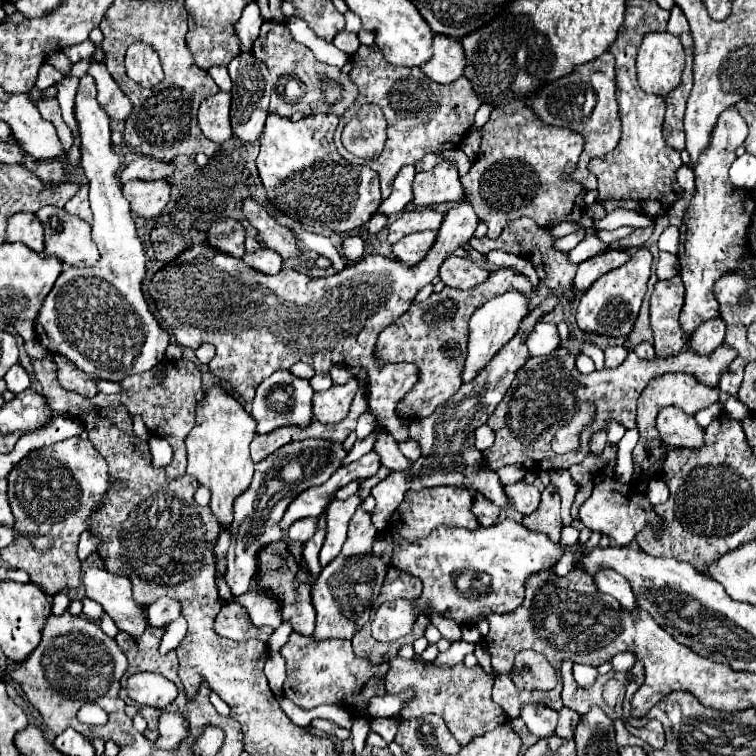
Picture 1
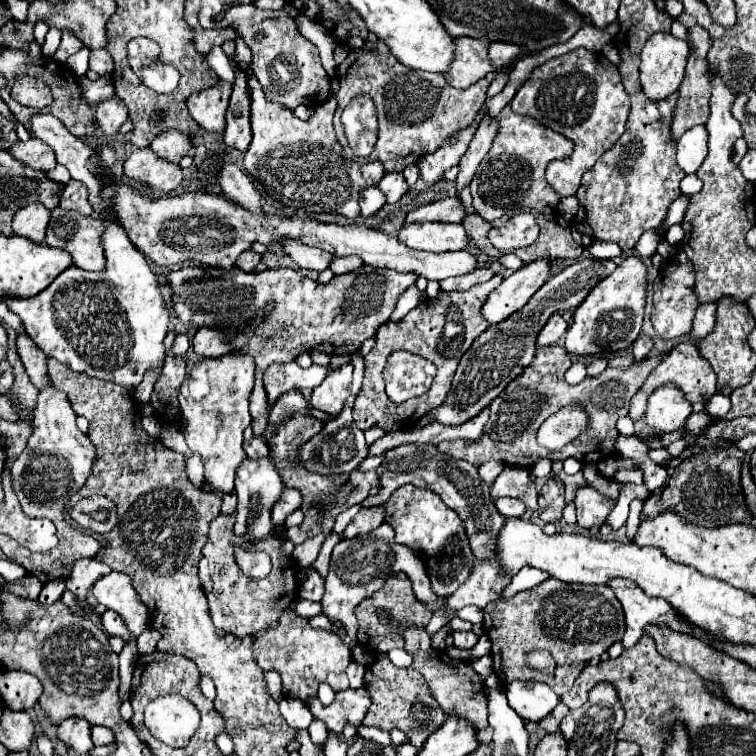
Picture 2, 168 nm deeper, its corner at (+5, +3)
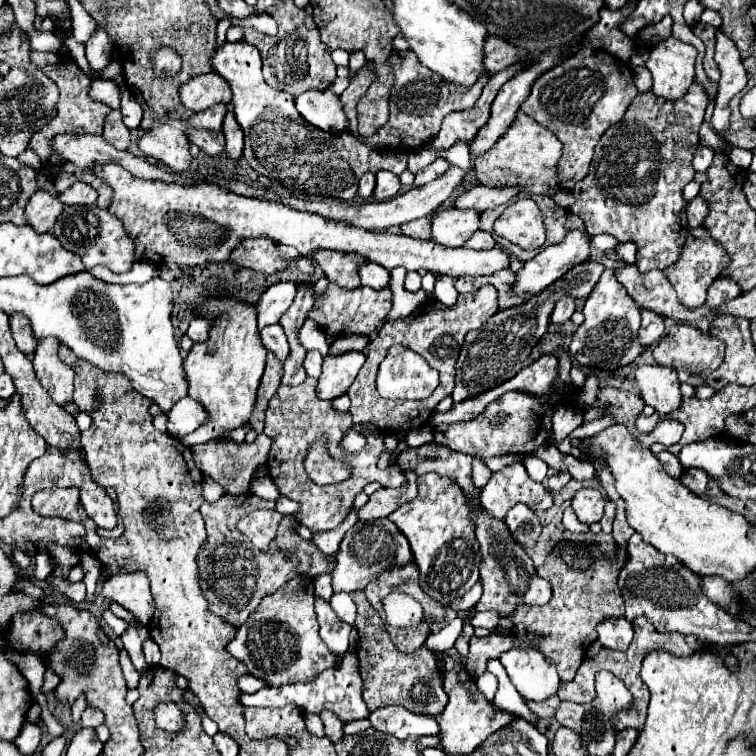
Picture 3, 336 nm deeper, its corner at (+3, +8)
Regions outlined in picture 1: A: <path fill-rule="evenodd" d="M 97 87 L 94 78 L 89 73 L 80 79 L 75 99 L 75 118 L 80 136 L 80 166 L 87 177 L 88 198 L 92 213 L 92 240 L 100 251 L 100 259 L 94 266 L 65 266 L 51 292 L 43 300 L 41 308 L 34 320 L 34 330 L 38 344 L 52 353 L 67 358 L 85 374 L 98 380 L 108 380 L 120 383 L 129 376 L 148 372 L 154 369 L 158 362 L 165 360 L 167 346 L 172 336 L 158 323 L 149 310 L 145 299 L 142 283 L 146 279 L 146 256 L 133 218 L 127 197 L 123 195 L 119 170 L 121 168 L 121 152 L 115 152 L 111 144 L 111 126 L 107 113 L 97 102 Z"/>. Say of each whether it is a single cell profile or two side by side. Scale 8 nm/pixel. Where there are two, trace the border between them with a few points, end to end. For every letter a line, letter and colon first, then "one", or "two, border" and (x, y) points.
A: one

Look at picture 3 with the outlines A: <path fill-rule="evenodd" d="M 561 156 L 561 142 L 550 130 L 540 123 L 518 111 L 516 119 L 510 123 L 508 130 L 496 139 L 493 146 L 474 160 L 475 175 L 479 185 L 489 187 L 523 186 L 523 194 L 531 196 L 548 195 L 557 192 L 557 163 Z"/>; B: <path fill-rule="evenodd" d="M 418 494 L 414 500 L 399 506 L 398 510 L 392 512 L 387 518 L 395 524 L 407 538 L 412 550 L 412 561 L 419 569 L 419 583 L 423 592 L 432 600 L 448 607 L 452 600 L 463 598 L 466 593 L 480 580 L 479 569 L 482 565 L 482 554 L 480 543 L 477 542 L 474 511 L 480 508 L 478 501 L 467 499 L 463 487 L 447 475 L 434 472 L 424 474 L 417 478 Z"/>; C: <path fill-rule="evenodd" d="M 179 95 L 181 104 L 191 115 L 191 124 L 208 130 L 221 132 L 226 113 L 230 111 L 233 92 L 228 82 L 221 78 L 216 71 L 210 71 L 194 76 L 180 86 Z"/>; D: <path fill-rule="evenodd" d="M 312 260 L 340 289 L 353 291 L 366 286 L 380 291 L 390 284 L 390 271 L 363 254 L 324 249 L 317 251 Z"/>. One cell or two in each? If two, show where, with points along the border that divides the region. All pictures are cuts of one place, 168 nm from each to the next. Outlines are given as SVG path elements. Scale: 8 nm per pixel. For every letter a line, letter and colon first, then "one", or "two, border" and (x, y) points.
A: one
B: one
C: two, border (229, 104), (227, 102), (218, 102), (206, 109), (190, 114)
D: two, border (370, 262), (365, 262), (358, 269), (360, 283), (363, 286)

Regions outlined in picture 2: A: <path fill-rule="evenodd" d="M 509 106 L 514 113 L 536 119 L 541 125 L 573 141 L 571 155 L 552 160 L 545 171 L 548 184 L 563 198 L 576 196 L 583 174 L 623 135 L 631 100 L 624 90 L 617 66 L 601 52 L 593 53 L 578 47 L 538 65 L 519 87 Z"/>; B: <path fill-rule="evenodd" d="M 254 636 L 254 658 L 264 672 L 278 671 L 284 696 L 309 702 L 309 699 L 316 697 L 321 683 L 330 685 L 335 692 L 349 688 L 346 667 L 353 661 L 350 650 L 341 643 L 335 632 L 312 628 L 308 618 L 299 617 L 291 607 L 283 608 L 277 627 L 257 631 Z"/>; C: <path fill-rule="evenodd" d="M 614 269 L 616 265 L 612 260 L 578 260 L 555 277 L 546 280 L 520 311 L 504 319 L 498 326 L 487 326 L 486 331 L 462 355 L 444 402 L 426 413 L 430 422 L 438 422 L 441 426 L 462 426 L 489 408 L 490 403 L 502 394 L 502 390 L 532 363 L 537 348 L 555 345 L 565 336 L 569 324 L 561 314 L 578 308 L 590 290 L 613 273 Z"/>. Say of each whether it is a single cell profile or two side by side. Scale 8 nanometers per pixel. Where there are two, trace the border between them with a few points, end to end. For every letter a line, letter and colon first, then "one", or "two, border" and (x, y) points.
A: one
B: one
C: two, border (560, 314), (555, 312), (541, 327), (534, 340), (537, 347)

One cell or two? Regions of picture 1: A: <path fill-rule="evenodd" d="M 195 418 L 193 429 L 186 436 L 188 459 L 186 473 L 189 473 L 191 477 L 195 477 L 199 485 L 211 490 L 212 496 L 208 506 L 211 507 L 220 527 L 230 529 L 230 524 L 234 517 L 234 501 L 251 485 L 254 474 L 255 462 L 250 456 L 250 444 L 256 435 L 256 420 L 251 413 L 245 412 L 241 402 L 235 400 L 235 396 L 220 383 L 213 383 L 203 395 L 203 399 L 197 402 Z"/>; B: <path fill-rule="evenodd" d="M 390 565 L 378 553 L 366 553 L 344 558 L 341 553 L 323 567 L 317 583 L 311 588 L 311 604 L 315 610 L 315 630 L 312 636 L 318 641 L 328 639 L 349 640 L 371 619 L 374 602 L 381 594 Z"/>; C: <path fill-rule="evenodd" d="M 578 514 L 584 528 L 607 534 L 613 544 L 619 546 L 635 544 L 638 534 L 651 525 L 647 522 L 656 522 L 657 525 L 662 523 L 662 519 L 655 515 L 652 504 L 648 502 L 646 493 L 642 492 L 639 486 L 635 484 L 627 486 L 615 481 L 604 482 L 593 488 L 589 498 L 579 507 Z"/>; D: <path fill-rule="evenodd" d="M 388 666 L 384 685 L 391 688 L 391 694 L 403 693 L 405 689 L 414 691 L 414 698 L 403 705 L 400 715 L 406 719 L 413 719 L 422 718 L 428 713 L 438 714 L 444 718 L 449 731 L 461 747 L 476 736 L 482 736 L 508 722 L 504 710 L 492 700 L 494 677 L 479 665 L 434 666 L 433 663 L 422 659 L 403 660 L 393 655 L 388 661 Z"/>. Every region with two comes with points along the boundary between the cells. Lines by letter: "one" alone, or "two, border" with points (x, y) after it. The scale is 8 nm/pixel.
A: one
B: one
C: one
D: one

